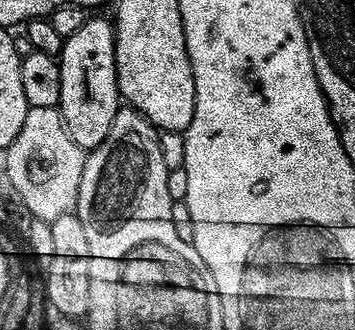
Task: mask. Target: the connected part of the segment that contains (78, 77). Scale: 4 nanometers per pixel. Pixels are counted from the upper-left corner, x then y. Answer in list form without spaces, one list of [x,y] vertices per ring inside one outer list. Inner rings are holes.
[[[88,18],[77,34],[66,37],[57,57],[61,70],[61,98],[59,112],[67,133],[84,150],[105,142],[109,126],[121,107],[121,97],[115,73],[115,29],[112,21]]]

